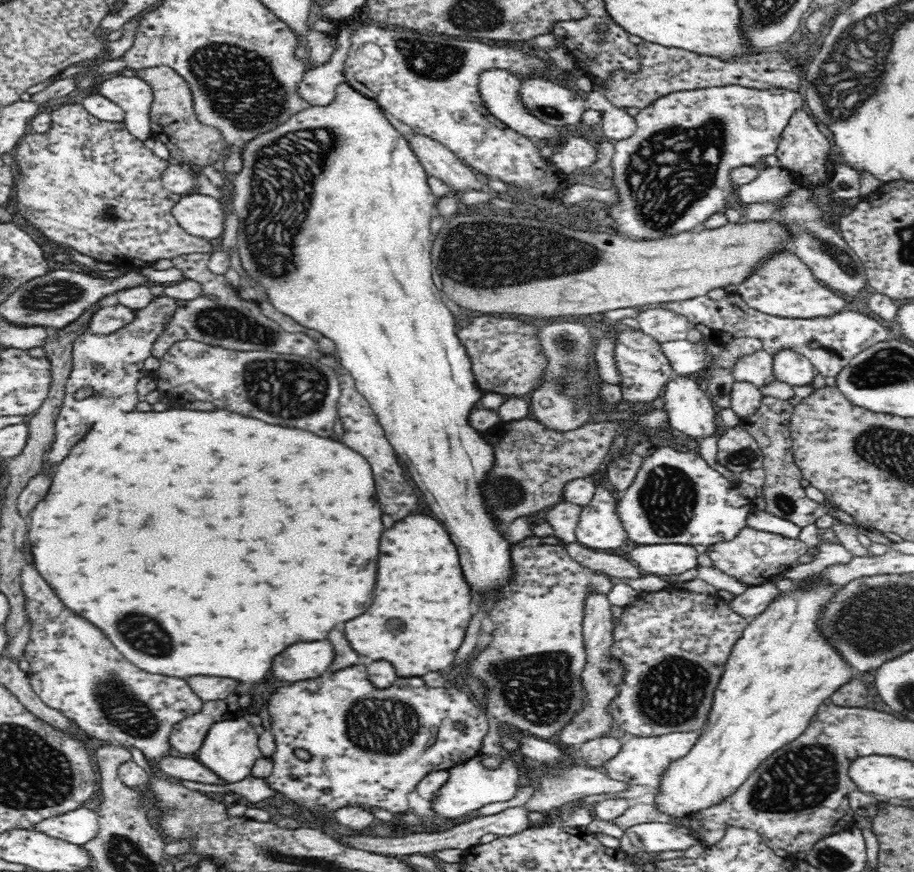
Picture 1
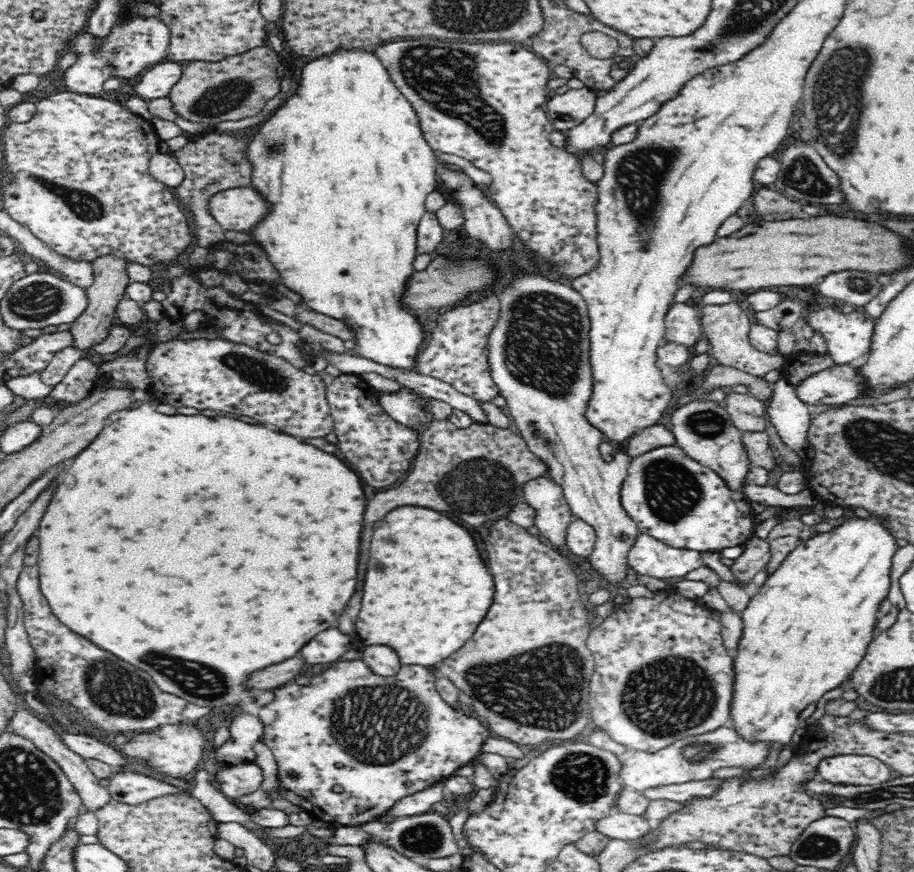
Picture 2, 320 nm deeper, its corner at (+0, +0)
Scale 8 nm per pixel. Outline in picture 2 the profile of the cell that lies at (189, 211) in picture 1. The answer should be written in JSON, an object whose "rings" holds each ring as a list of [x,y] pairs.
{"rings":[[[252,187],[232,188],[208,198],[210,216],[224,230],[249,231],[263,217],[267,205]]]}

